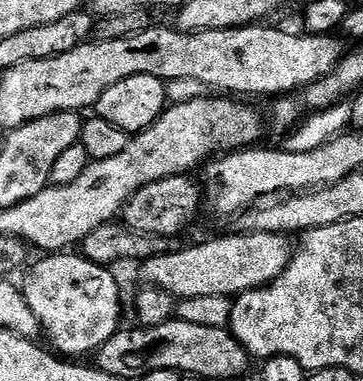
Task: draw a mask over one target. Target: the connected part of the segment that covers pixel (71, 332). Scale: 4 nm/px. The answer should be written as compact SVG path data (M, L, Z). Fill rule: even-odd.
M80 253L69 254L46 254L28 268L29 280L23 283L25 300L58 356L92 356L122 326L121 287L108 266L93 263Z

